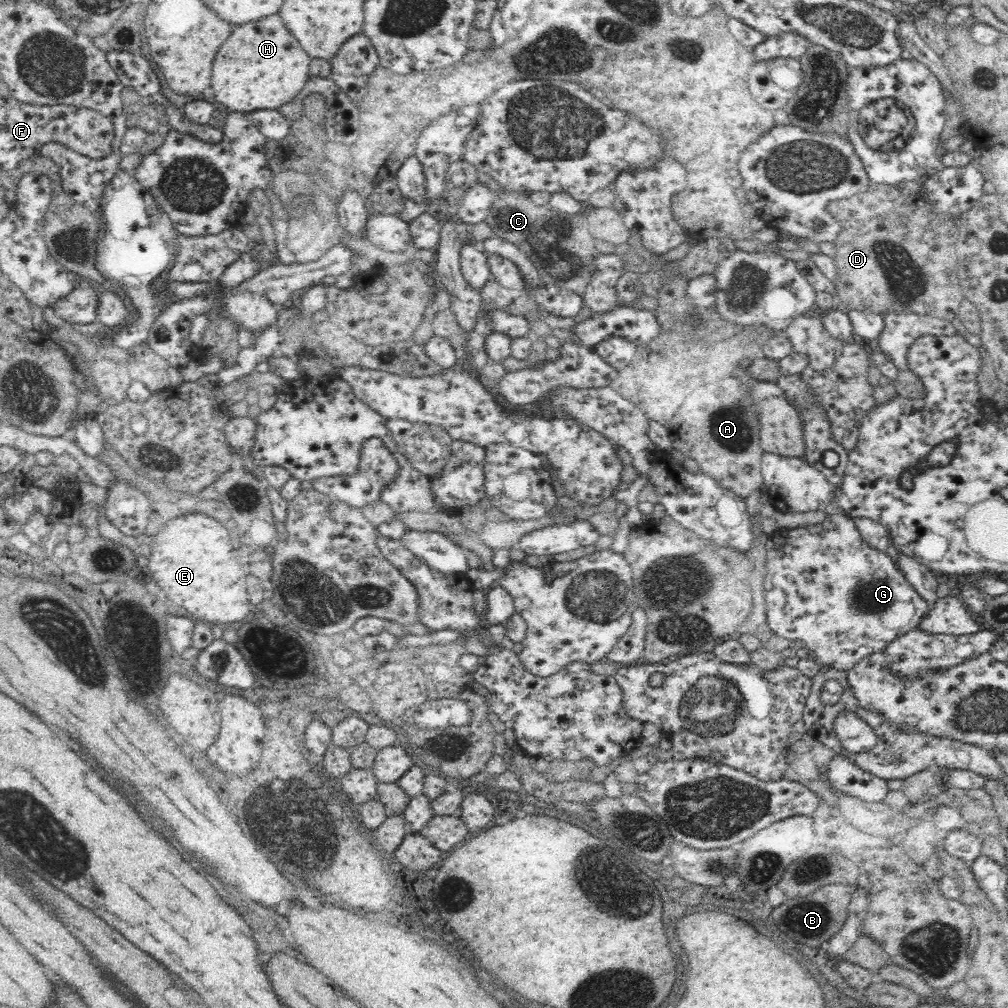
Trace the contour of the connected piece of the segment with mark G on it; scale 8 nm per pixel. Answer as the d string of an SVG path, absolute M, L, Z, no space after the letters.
M840 514L830 515L822 524L806 524L804 520L787 520L781 518L777 521L777 524L784 524L784 526L780 526L780 530L778 530L778 526L774 526L771 534L765 537L768 540L768 542L765 542L766 555L765 558L759 561L759 572L762 572L764 568L768 570L766 582L764 582L766 600L760 600L760 594L764 594L764 592L758 590L758 586L762 582L756 580L757 612L754 623L761 626L767 633L783 636L789 639L794 645L802 646L803 650L809 653L816 665L829 665L838 670L848 672L854 666L860 664L864 657L869 657L871 654L882 651L882 648L886 644L890 644L896 638L904 636L907 631L918 628L921 620L929 612L930 604L920 597L916 593L916 590L914 590L914 587L906 580L903 572L895 562L893 553L877 551L874 547L868 545L862 538L852 518Z

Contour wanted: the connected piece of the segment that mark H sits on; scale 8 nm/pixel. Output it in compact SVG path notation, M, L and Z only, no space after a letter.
M278 14L260 18L258 22L236 26L232 36L220 46L214 68L212 88L214 98L234 112L280 108L290 102L310 79L311 56L294 42L290 30Z

